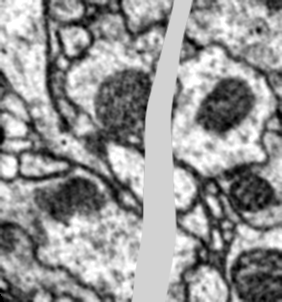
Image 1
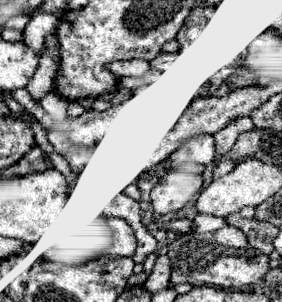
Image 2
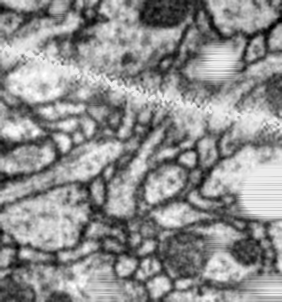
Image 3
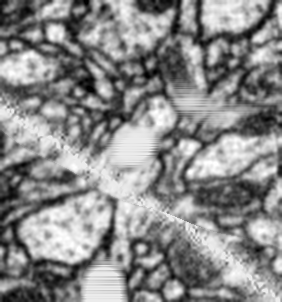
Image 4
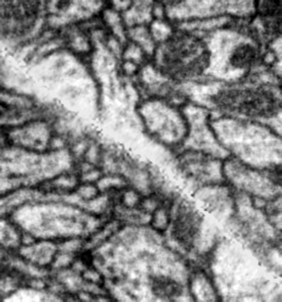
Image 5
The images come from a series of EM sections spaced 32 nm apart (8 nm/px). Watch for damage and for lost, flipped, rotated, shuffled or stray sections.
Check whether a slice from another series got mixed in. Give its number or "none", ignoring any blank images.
1

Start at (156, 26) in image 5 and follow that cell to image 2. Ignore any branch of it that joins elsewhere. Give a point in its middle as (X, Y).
(162, 301)

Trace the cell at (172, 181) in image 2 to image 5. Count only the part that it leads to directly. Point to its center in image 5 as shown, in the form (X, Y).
(166, 119)

